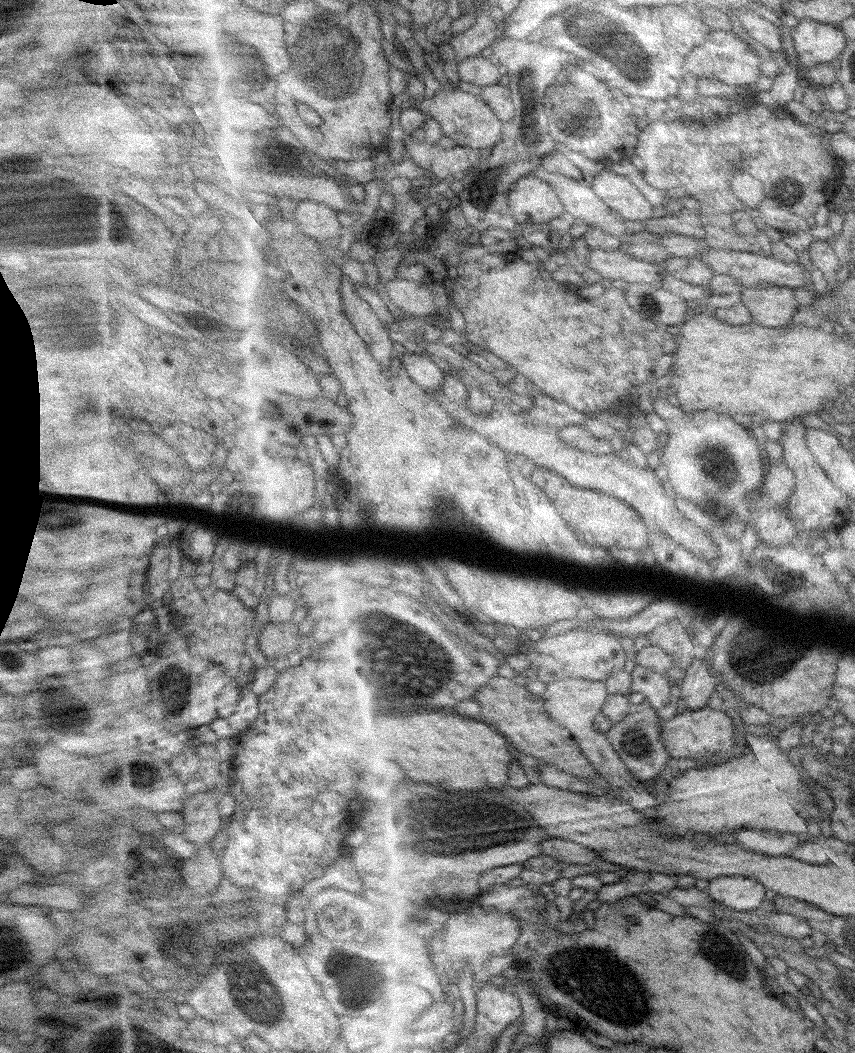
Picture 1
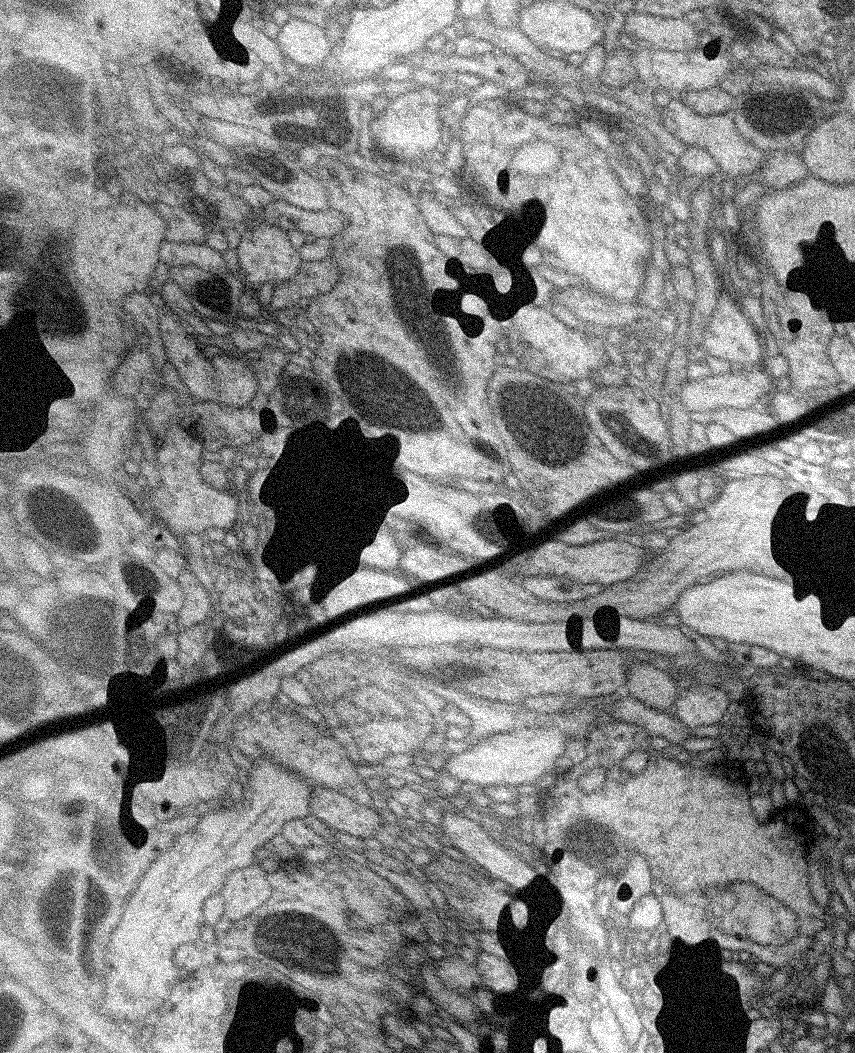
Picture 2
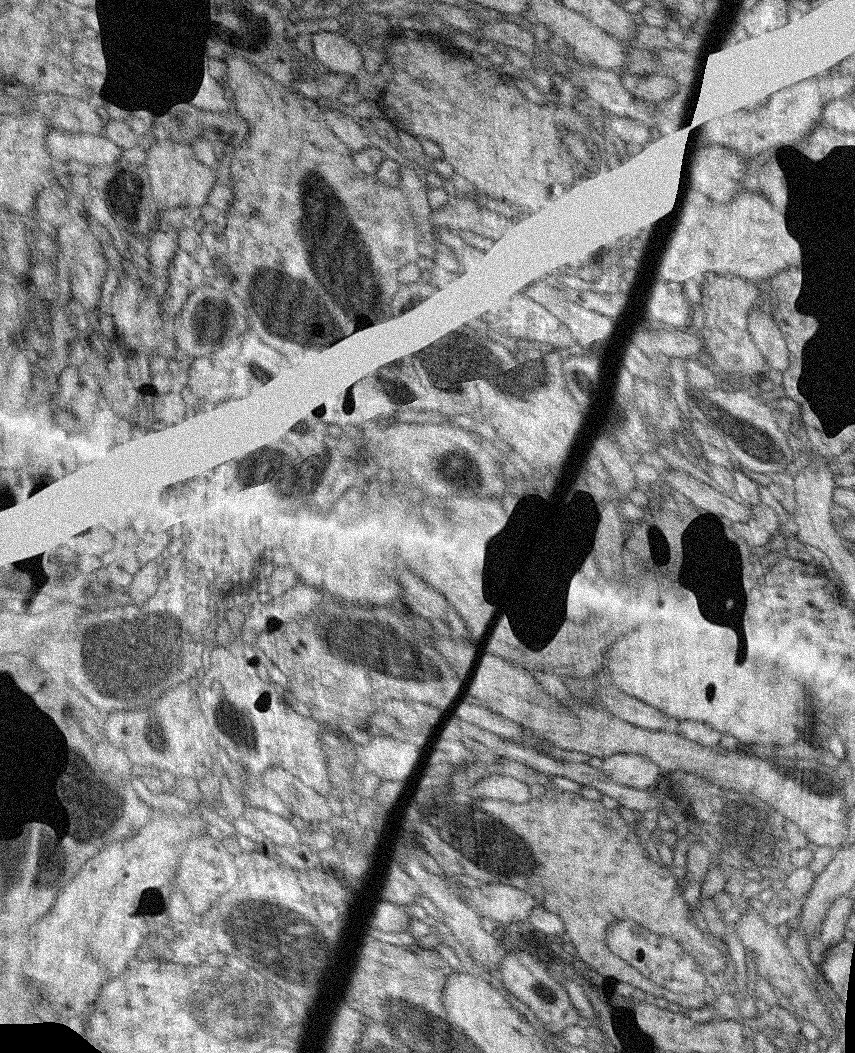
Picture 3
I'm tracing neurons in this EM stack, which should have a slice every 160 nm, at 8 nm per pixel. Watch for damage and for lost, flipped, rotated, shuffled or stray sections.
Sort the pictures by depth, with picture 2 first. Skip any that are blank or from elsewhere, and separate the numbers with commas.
2, 3, 1

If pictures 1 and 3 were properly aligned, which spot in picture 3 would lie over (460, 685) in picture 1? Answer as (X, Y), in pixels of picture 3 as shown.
(341, 478)

